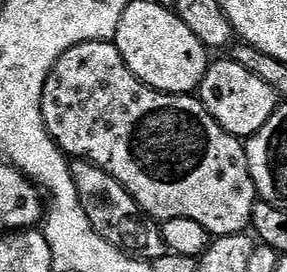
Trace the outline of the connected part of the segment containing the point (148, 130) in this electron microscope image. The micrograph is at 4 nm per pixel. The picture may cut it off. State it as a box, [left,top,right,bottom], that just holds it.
[42,41,259,238]

